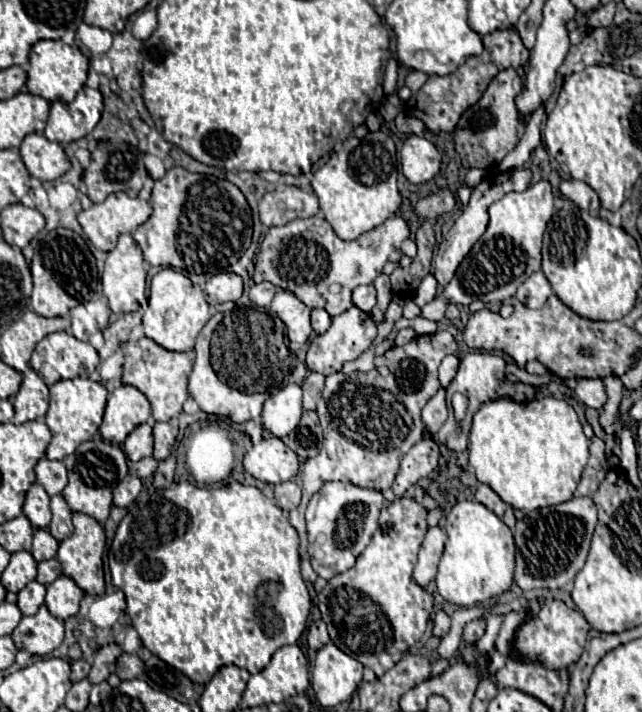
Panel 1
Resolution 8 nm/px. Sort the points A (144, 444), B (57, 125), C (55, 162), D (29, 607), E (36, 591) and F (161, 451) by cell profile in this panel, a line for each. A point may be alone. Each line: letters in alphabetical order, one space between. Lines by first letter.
A
B
C
D E
F

